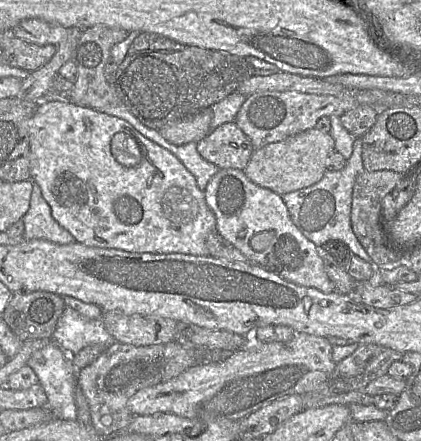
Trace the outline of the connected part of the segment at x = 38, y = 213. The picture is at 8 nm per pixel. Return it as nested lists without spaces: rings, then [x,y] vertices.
[[[36,183],[32,189],[30,207],[21,220],[24,222],[25,240],[46,240],[62,245],[77,242],[69,231],[54,220],[50,205]]]

